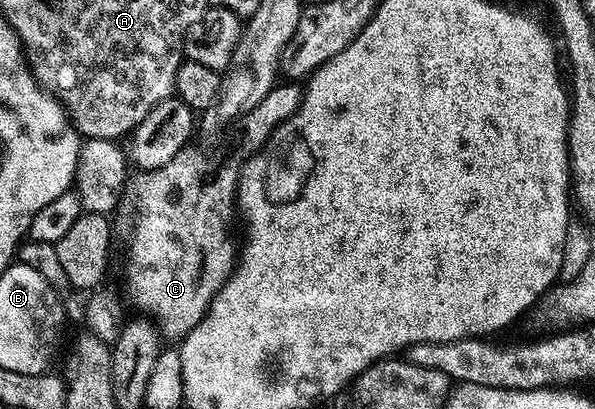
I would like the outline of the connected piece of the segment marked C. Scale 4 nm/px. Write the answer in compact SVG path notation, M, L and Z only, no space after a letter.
M283 83L273 85L272 90L270 90L254 108L250 111L246 111L246 115L242 115L228 126L226 132L223 134L223 137L225 136L224 146L196 145L197 143L186 144L174 155L174 159L170 159L170 163L166 163L157 169L145 169L137 172L135 175L129 176L128 180L124 182L124 192L118 204L118 213L121 213L120 221L122 224L132 225L132 230L128 233L128 258L124 261L124 285L128 288L128 297L132 300L133 307L141 309L141 311L144 312L141 314L154 322L160 337L163 338L165 342L183 342L188 333L194 331L194 327L198 327L198 323L207 315L208 308L212 305L212 298L215 297L216 292L220 290L221 286L228 280L229 274L232 273L234 264L238 259L238 249L235 244L232 246L232 241L228 238L228 212L230 212L231 209L233 212L234 209L236 182L240 180L241 164L245 159L259 153L277 127L286 119L290 119L290 115L296 113L296 110L300 106L300 98L302 96L301 86L296 83L284 84L288 85L283 85Z

